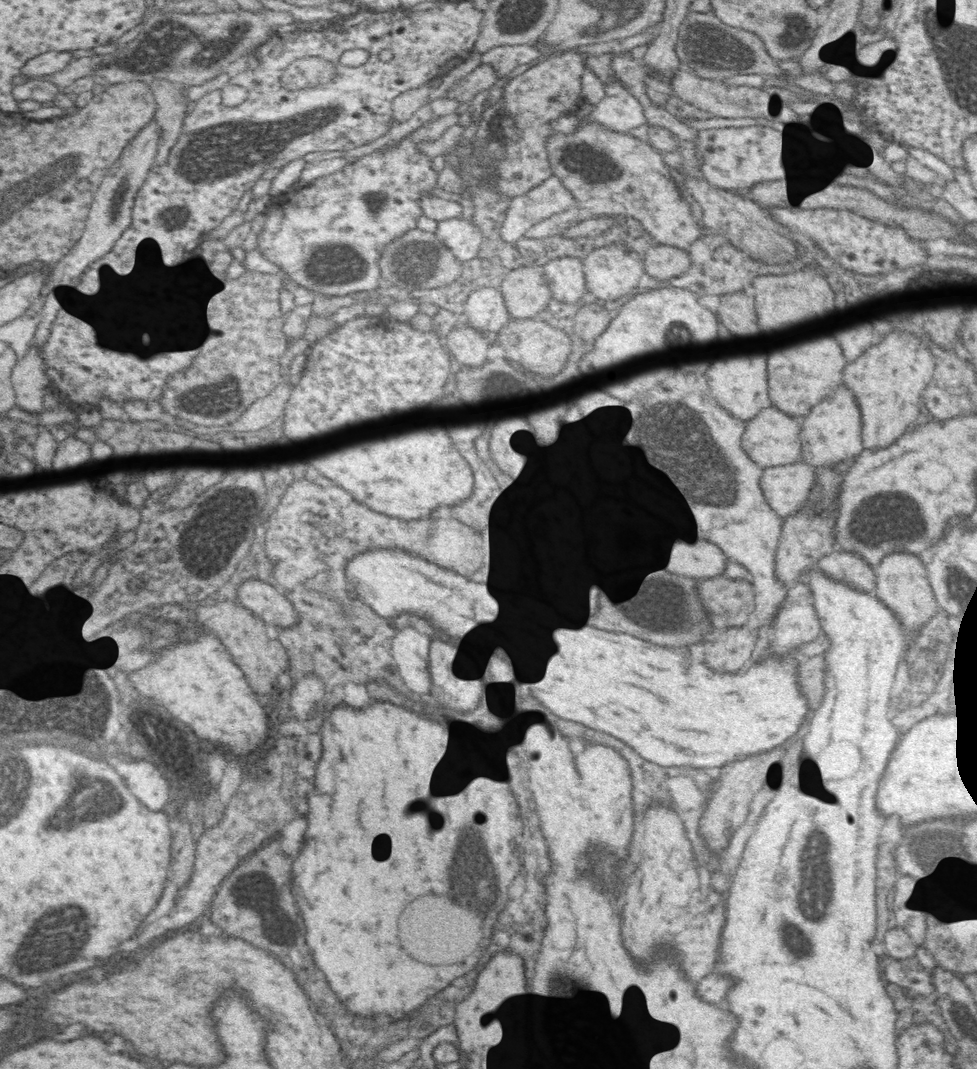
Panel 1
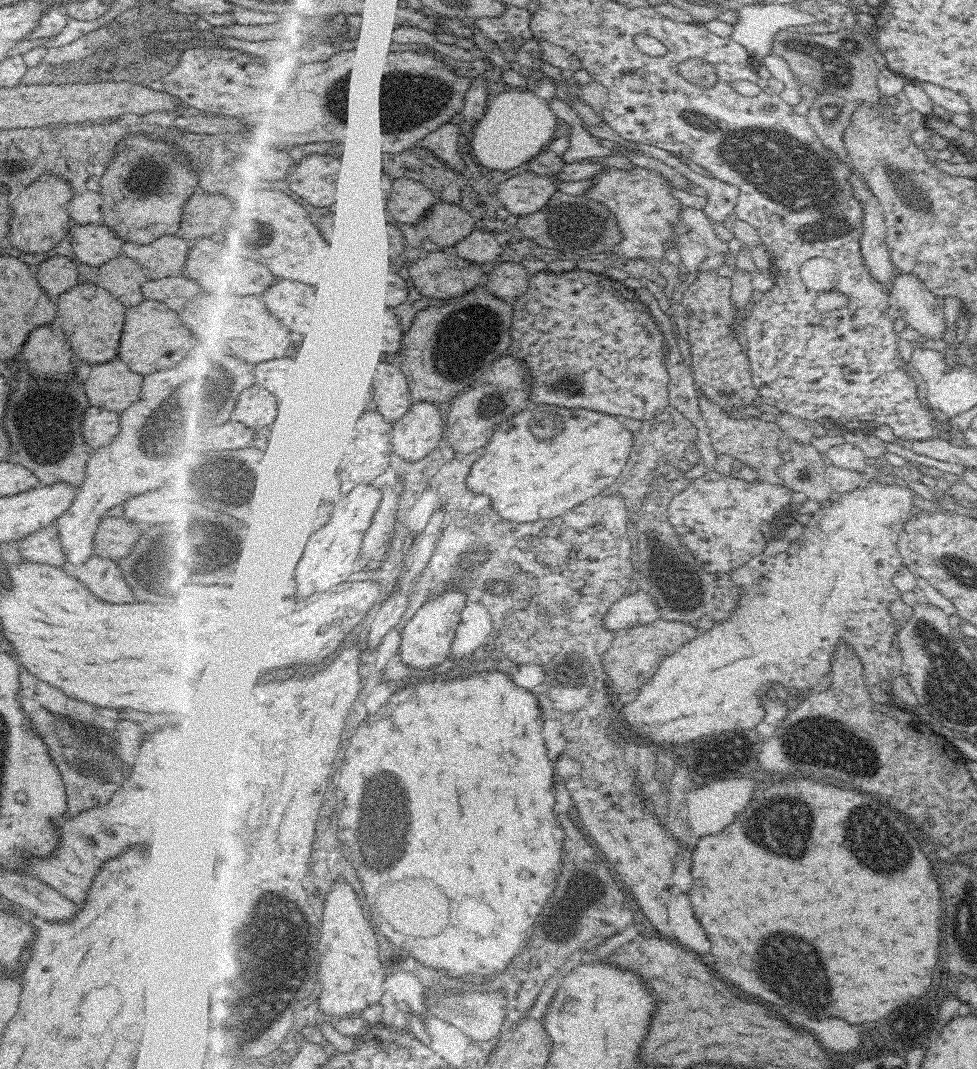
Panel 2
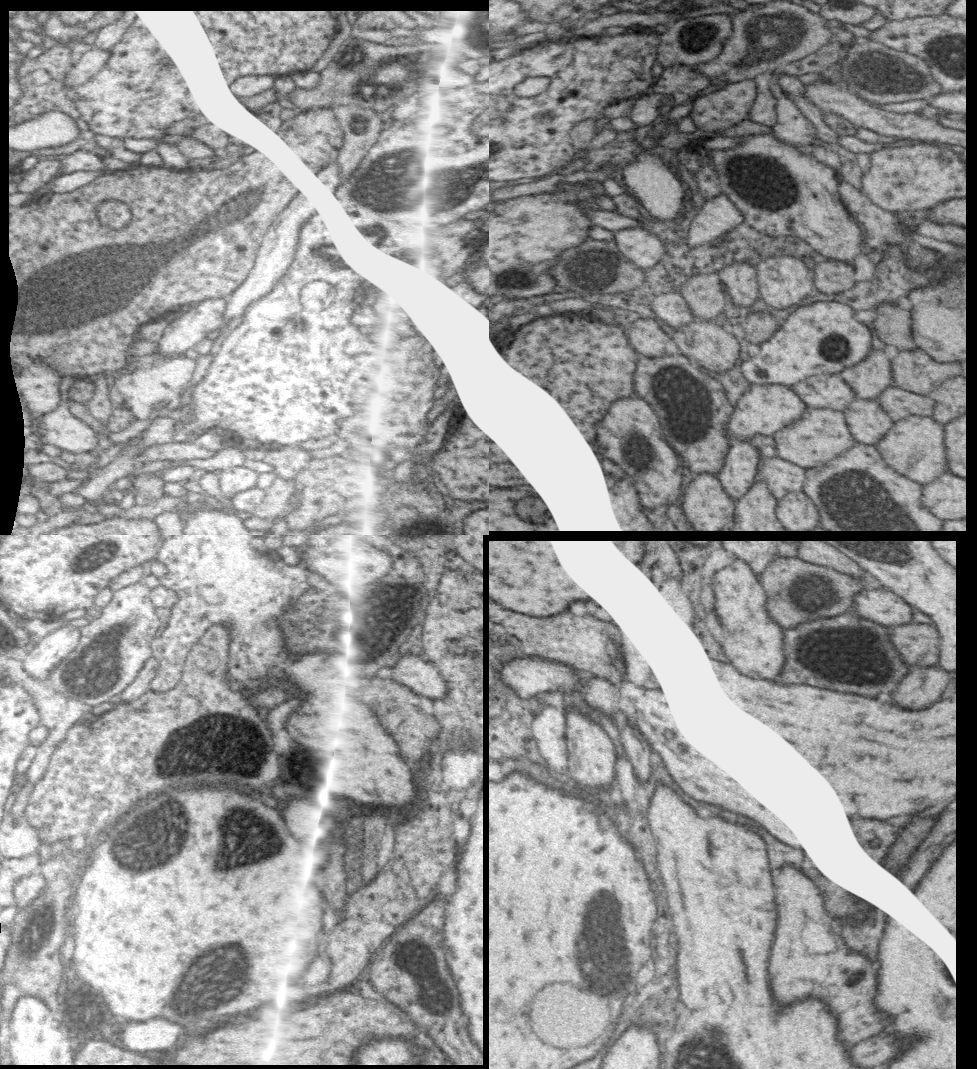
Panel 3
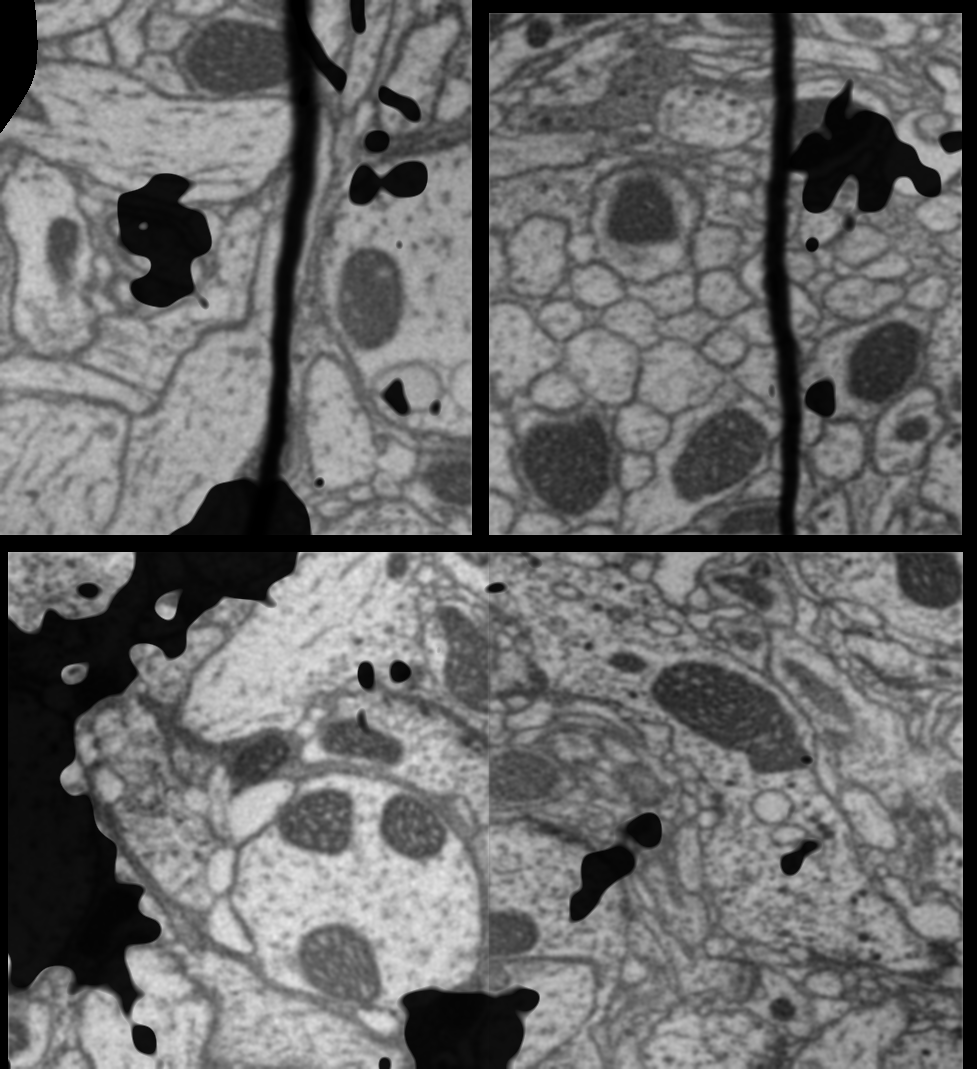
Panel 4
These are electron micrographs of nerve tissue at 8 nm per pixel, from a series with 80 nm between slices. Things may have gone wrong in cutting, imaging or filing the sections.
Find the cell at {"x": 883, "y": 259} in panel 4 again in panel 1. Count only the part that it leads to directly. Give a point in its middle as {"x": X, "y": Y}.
{"x": 485, "y": 309}

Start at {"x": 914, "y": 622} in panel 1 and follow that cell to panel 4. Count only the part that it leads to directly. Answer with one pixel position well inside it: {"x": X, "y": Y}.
{"x": 493, "y": 516}

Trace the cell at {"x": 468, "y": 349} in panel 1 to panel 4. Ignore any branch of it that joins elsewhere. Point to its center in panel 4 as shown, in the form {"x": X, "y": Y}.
{"x": 929, "y": 295}

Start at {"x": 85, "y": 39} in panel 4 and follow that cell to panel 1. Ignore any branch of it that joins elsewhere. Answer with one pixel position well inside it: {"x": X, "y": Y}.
{"x": 796, "y": 623}

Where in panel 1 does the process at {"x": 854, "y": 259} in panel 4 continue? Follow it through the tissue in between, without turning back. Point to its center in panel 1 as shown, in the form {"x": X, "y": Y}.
{"x": 526, "y": 292}

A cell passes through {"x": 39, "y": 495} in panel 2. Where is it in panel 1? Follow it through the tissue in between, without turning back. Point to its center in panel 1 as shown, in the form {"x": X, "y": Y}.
{"x": 801, "y": 911}

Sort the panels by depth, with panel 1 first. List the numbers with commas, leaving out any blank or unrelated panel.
1, 3, 2, 4

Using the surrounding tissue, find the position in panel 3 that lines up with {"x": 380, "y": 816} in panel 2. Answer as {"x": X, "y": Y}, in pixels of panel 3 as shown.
{"x": 609, "y": 931}

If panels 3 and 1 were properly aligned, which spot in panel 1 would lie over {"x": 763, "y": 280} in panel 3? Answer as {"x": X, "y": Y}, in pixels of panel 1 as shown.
{"x": 593, "y": 264}

